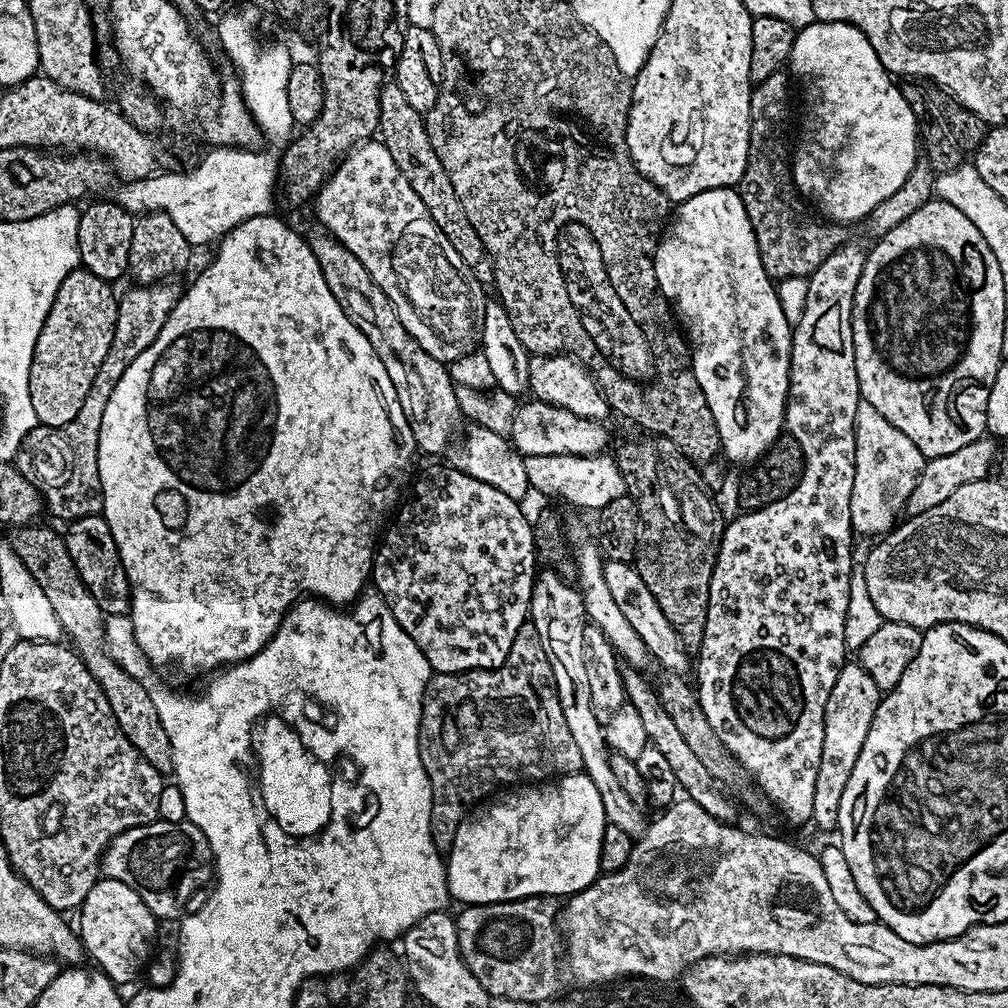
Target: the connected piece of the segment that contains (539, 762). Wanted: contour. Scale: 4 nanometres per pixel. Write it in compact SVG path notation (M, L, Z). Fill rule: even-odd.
M524 623L518 630L518 634L514 634L514 646L501 668L475 668L472 672L438 672L433 675L424 691L424 705L420 711L420 757L422 758L422 766L428 775L428 781L432 787L430 838L441 854L447 854L452 849L454 834L465 816L469 815L470 810L475 809L485 798L491 797L493 795L491 792L495 788L500 788L503 784L516 786L521 782L544 782L549 778L569 776L583 769L582 753L579 752L578 745L574 743L574 737L570 735L570 730L566 726L566 717L562 715L562 702L558 702L558 690L554 682L554 670L550 666L546 650L542 650L542 638L538 638L538 630L532 623Z

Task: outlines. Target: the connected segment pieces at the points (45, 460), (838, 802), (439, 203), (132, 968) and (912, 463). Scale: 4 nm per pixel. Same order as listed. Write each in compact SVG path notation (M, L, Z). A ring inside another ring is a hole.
M171 279L132 286L125 296L119 297L114 342L110 342L110 350L106 350L106 358L102 358L102 366L98 366L98 374L94 374L94 382L90 382L90 394L86 394L82 410L78 410L78 414L74 414L66 426L37 426L26 434L20 447L18 467L25 478L35 484L49 509L62 507L68 496L74 495L79 488L88 488L91 484L93 487L98 462L98 438L102 430L102 414L106 414L106 402L110 394L114 394L118 378L126 374L126 366L130 366L130 362L134 362L134 358L138 358L138 354L142 354L142 350L146 350L146 346L158 338L162 326L166 326L166 318L170 318L182 295L181 285L176 283L175 279Z
M846 662L840 667L838 678L834 682L834 690L826 698L824 711L824 733L822 734L822 758L818 762L818 778L814 778L814 810L811 823L820 828L835 829L838 822L838 806L842 806L842 790L846 790L846 782L854 770L854 762L858 762L858 754L862 754L862 742L870 734L870 726L874 722L874 714L878 710L882 693L874 686L874 678L866 674L866 670L858 662Z
M395 82L385 83L380 92L380 127L379 139L390 150L390 158L398 162L398 170L406 174L406 182L414 189L414 194L422 198L422 206L430 210L430 218L434 218L434 226L442 234L446 234L446 242L454 246L454 251L462 262L466 262L468 272L478 278L478 282L485 286L491 285L496 279L496 272L492 269L492 260L482 246L482 238L478 238L478 230L470 226L470 218L466 218L466 210L462 210L462 201L458 199L453 184L450 183L450 174L446 174L446 166L442 166L442 158L434 154L434 146L428 137L424 125L424 116L410 106L405 94Z
M108 877L97 880L81 904L78 915L78 933L85 953L89 957L93 956L99 963L99 969L106 973L114 984L123 986L139 973L143 973L149 956L155 949L154 940L159 923L158 918L132 887Z
M861 402L856 415L856 469L850 498L853 529L876 537L887 533L897 523L896 515L905 511L925 463L925 456L910 438L906 438L906 434L902 434L902 430L890 426L874 406Z

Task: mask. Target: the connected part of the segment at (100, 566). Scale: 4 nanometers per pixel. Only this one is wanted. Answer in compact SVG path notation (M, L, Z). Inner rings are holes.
M103 515L78 517L69 526L68 532L63 533L63 537L66 550L70 550L70 562L74 562L86 590L90 590L90 595L93 596L94 602L98 602L105 617L129 615L132 606L132 587L128 585L118 546Z

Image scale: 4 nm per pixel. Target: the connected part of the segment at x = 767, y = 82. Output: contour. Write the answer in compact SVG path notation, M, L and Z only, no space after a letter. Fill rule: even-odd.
M776 71L753 87L750 98L750 150L746 170L738 185L742 206L746 206L746 218L750 218L750 226L758 242L762 266L776 282L795 276L811 276L818 266L822 266L822 262L826 262L826 258L830 258L830 254L834 254L834 250L846 242L845 225L825 222L813 215L809 205L796 191L791 167L785 167L777 157L776 148L784 136L778 133L776 124L776 114L780 114L780 110L774 108L782 106L782 96L790 96L789 77L784 77L784 74Z

